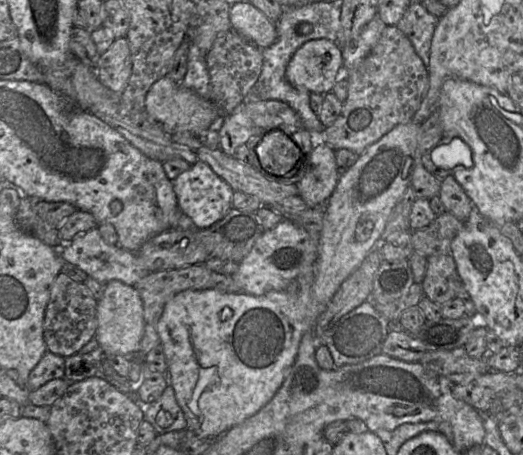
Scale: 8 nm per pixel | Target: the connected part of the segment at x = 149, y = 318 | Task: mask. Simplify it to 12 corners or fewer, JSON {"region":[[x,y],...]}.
{"region":[[204,264],[150,272],[134,286],[143,303],[140,355],[160,344],[157,323],[184,290],[238,293],[231,275]]}

